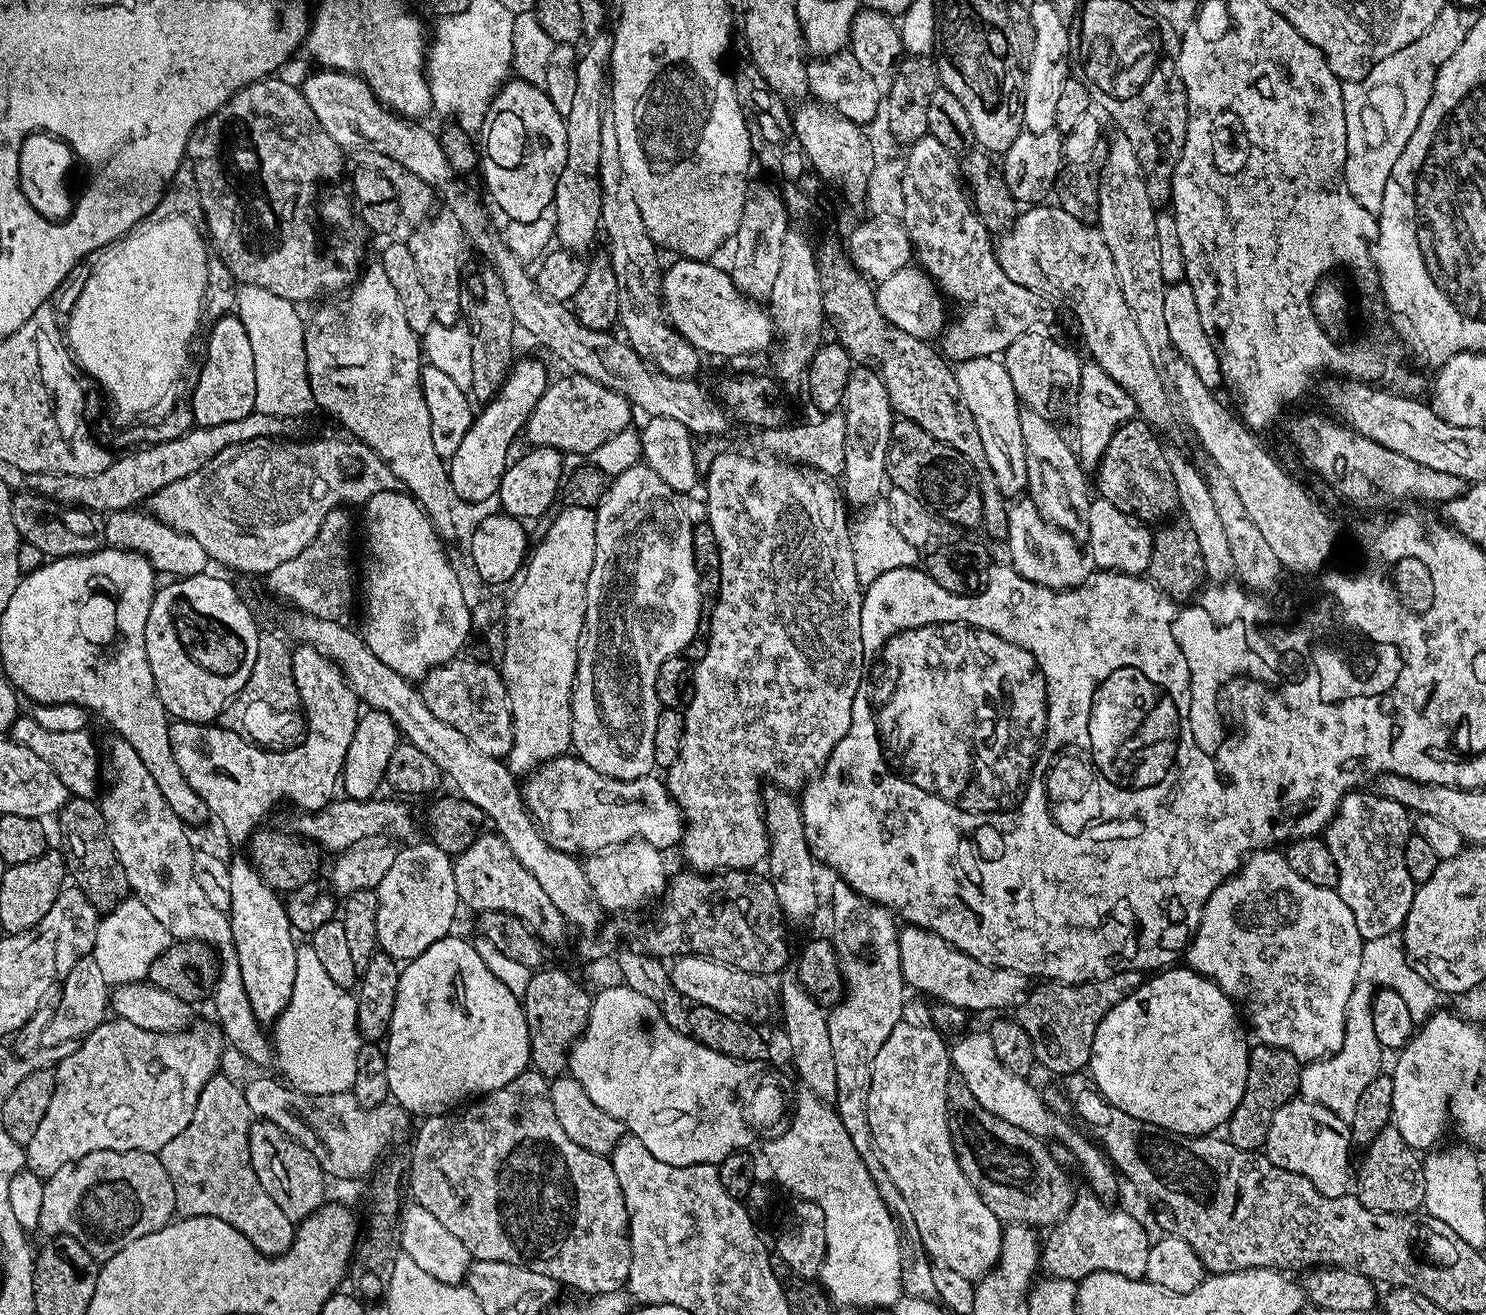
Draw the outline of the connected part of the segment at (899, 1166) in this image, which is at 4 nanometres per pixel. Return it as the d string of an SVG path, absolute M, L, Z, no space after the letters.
M908 1022L894 1026L871 1066L868 1084L870 1129L882 1165L910 1206L924 1252L933 1261L952 1268L958 1274L980 1278L995 1265L1000 1255L1002 1224L988 1210L986 1202L982 1202L980 1194L960 1169L960 1159L956 1157L948 1125L949 1079L950 1048L947 1043L944 1045L943 1038L934 1029Z

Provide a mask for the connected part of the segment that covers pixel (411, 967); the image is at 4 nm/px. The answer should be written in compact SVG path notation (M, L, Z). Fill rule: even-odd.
M456 934L444 936L421 956L407 961L400 973L397 1000L386 1037L386 1053L389 1097L395 1103L413 1117L451 1113L529 1071L530 1034L521 997L506 990L506 986L490 974L490 966L482 962L471 939L463 940Z

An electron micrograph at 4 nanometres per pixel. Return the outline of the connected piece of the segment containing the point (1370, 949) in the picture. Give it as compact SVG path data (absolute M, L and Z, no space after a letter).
M1391 932L1382 938L1364 941L1362 959L1359 962L1358 978L1347 1002L1344 1019L1343 1044L1329 1057L1313 1060L1300 1073L1298 1092L1303 1099L1322 1104L1337 1114L1346 1114L1356 1106L1362 1090L1381 1075L1384 1049L1377 1038L1371 1020L1372 999L1381 988L1390 988L1399 994L1410 1010L1413 1023L1422 1024L1437 1011L1441 994L1416 974L1408 963L1404 950L1404 937L1400 932Z

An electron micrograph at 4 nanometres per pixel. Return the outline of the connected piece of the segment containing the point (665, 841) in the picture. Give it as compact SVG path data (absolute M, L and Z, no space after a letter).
M565 754L563 756L556 756L553 760L545 760L535 772L527 777L526 783L522 788L522 797L524 805L528 810L529 815L537 828L540 829L543 837L547 840L550 846L554 846L560 852L567 852L569 854L603 854L609 848L614 848L618 844L624 844L627 840L635 840L637 838L645 840L650 846L659 848L661 850L669 850L668 848L675 849L680 843L682 835L682 817L680 810L668 794L665 781L663 779L655 780L655 775L649 774L638 778L637 780L611 780L609 776L603 776L598 770L594 770L594 766L590 766L586 761L580 759L575 754Z

